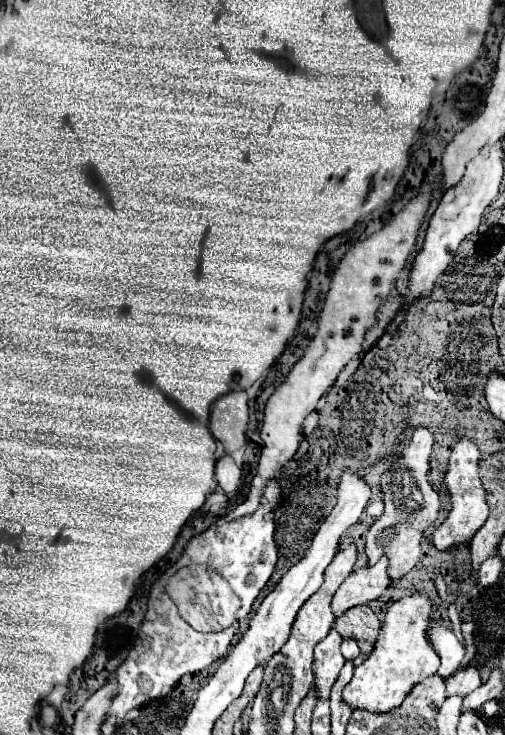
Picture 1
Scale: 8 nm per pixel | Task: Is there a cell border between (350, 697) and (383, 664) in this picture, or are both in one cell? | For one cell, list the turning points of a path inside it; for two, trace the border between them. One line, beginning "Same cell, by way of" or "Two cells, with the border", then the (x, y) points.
Same cell, by way of (354, 696), (368, 696)

